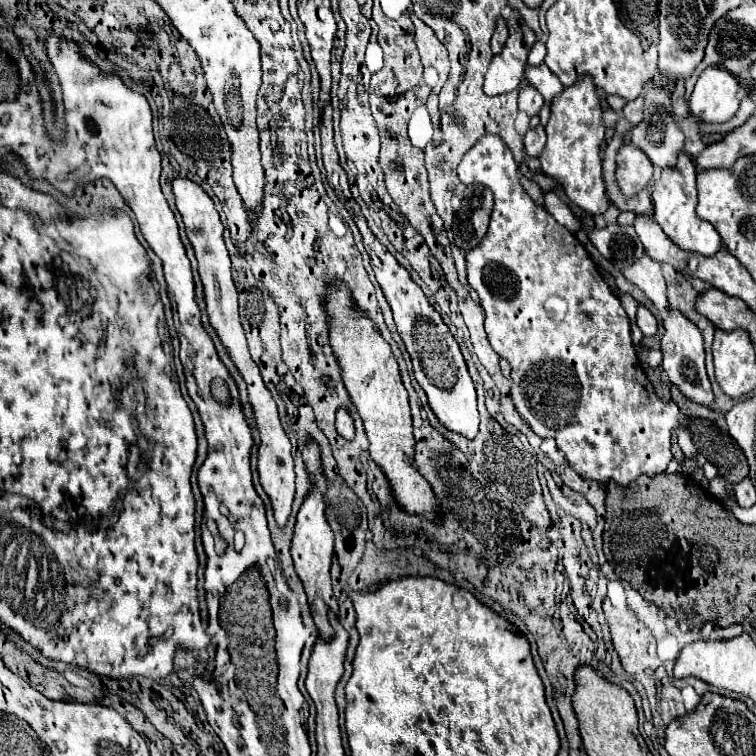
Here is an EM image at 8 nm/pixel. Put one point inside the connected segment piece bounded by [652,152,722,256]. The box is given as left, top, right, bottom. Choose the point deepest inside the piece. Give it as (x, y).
(674, 197)

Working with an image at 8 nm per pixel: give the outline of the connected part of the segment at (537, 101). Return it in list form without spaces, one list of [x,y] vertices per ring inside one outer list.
[[[522,84],[520,96],[518,96],[518,108],[520,108],[522,112],[526,112],[528,116],[538,116],[542,104],[544,104],[542,94],[540,94],[538,90],[534,90],[534,86]]]

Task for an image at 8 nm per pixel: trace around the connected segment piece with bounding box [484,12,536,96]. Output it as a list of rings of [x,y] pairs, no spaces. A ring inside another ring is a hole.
[[[510,12],[510,18],[506,20],[510,36],[502,52],[492,58],[492,64],[484,78],[484,92],[488,96],[504,94],[508,90],[518,88],[524,76],[524,62],[528,56],[530,46],[536,42],[536,34],[524,26],[520,16],[516,12]]]

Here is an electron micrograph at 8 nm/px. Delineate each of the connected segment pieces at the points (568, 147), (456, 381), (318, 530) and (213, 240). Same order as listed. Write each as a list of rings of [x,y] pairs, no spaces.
[[[590,76],[576,80],[572,86],[566,86],[562,94],[558,94],[558,98],[552,98],[550,122],[546,126],[548,142],[540,156],[542,170],[564,188],[564,194],[570,198],[570,202],[574,202],[588,214],[604,214],[608,208],[600,156],[604,130],[606,128],[602,126],[600,98]]]
[[[366,226],[366,234],[362,234],[362,242],[364,242],[364,250],[370,256],[370,264],[376,274],[376,280],[392,308],[394,324],[400,332],[400,338],[412,358],[414,376],[428,396],[430,410],[434,412],[434,416],[444,428],[472,440],[478,434],[476,390],[454,336],[450,334],[448,326],[442,322],[440,314],[428,304],[422,288],[410,278],[408,270],[400,266],[396,258],[376,240],[376,236],[370,232],[368,226]]]
[[[308,440],[306,450],[302,452],[308,472],[312,474],[314,480],[314,492],[304,500],[298,516],[296,516],[296,526],[294,526],[294,536],[292,536],[292,546],[290,546],[290,554],[294,560],[294,570],[298,574],[298,578],[304,584],[306,596],[308,596],[308,606],[314,618],[314,624],[318,628],[318,636],[322,640],[332,640],[334,638],[334,630],[330,626],[328,614],[336,614],[338,616],[338,602],[332,594],[332,584],[330,584],[330,560],[332,560],[332,548],[334,548],[334,538],[332,538],[332,530],[326,522],[324,516],[324,490],[326,490],[326,482],[324,482],[324,474],[320,468],[320,450],[318,444],[314,440]]]
[[[178,176],[172,184],[174,196],[176,196],[176,208],[182,214],[184,226],[188,240],[196,252],[198,260],[198,274],[204,286],[204,300],[206,300],[206,310],[238,310],[238,294],[236,286],[232,282],[232,272],[230,272],[230,256],[222,240],[222,222],[216,212],[216,206],[212,198],[192,180],[186,180]]]

